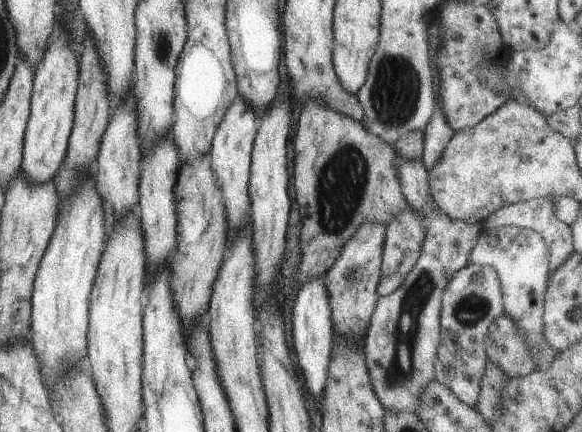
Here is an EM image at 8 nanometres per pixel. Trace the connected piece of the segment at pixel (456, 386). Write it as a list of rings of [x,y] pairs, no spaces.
[[[466,264],[443,287],[440,298],[439,342],[435,353],[434,379],[445,385],[460,403],[474,408],[479,381],[487,363],[484,338],[489,325],[504,311],[496,272],[488,266]]]

